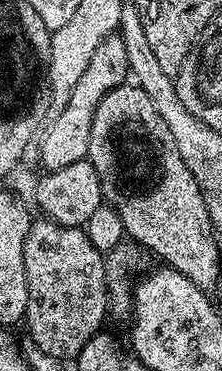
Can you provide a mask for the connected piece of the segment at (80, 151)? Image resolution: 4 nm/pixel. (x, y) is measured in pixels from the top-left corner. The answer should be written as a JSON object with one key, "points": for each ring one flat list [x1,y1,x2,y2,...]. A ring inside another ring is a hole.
{"points":[[114,36,108,38,103,44,99,44,99,48,95,48,94,54,91,55,91,64,87,64,87,72,83,72,79,84,75,84,75,89,71,91,71,100,67,100,64,108,56,111,48,119,47,125,40,135,41,162,45,165,46,171,67,168,67,164,75,164,75,160,89,157,91,120,95,120,95,108,99,104,99,100,103,100,103,96,107,96,107,92,126,85,127,76,127,49,124,47,123,39,120,36]]}

